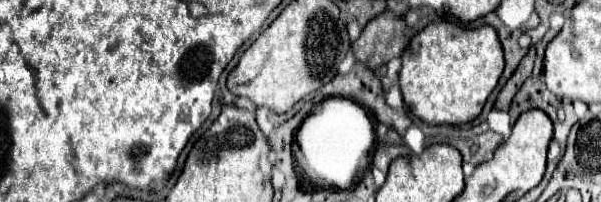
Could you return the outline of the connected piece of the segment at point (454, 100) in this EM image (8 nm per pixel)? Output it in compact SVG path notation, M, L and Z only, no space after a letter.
M438 21L426 25L410 39L410 45L402 55L400 89L404 103L424 123L428 125L468 123L480 115L488 95L496 89L502 71L504 71L504 49L500 45L500 37L496 37L496 29L492 29L490 25L482 25L478 29L464 29L452 21Z

